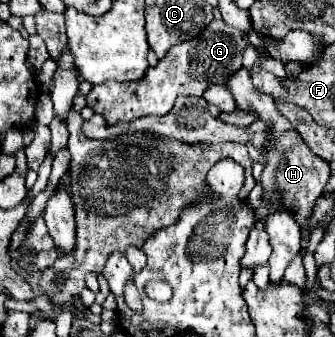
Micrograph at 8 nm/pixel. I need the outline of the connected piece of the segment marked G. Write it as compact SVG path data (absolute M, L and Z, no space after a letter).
M214 20L196 40L186 40L184 44L172 46L158 66L148 68L142 80L136 82L104 82L94 86L86 100L88 106L106 118L108 126L118 122L134 122L142 116L164 116L172 110L178 96L202 96L208 84L224 84L236 68L242 68L242 52L248 46L246 36L224 24L224 20Z

